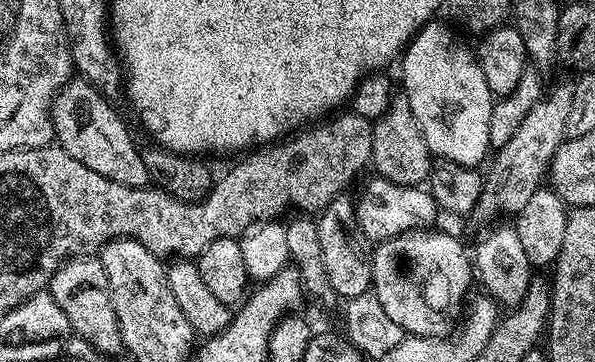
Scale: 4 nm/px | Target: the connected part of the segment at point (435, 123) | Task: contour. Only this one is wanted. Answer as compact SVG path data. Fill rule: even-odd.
M431 19L417 30L401 54L404 99L435 158L478 167L491 152L490 125L496 98L484 83L475 50L438 20Z

